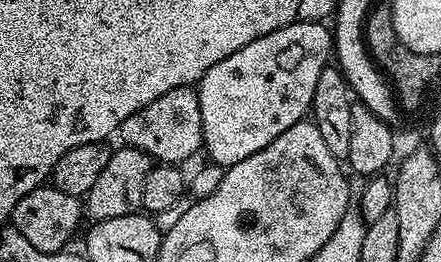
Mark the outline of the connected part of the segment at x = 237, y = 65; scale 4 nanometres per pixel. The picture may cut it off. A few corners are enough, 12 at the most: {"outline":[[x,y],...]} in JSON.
{"outline":[[304,20],[196,85],[203,152],[238,164],[306,119],[334,51]]}

